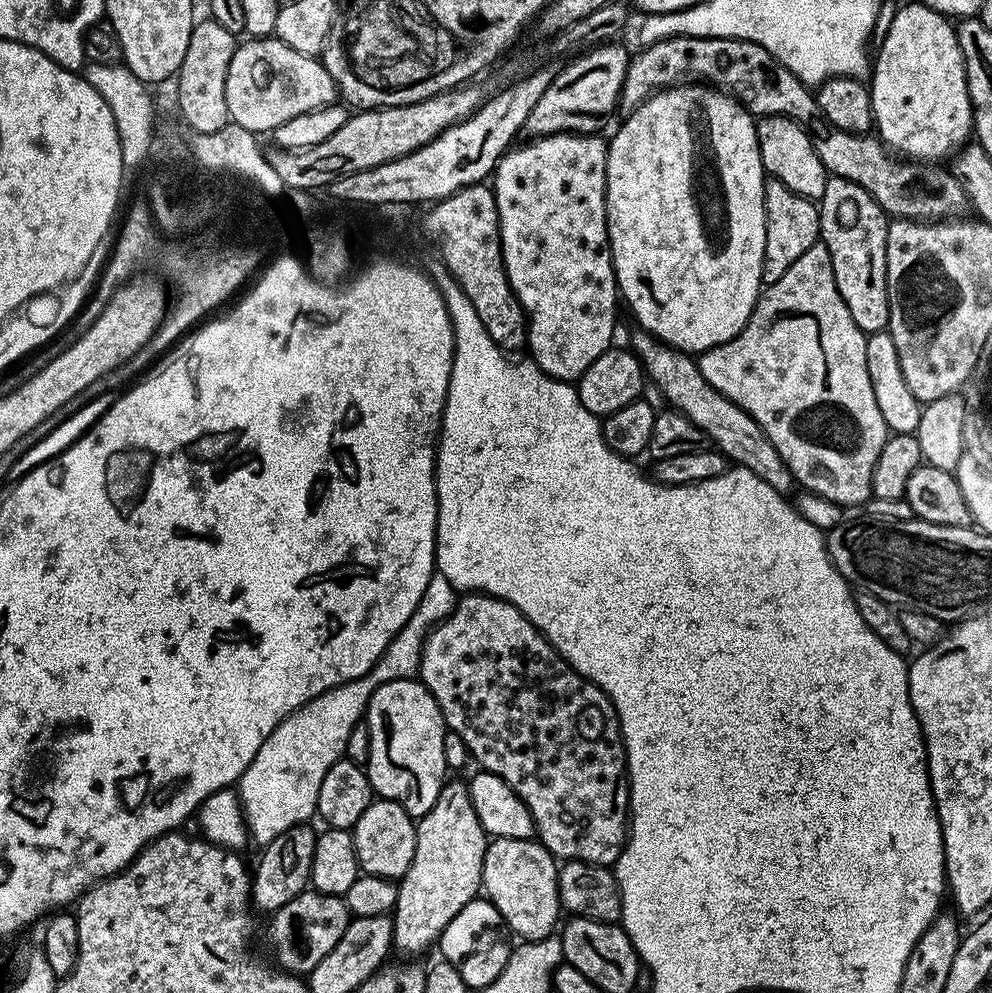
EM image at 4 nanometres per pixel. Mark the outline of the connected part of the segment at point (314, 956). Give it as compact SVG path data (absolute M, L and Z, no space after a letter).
M305 890L298 898L286 902L276 912L271 913L268 924L268 940L272 943L275 963L283 971L293 974L307 974L338 946L338 938L346 930L350 919L347 904L339 896L325 896L323 892Z

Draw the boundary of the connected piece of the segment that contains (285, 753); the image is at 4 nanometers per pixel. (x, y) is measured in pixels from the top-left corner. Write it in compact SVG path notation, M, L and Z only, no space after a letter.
M433 574L430 582L426 582L426 594L422 594L420 605L414 614L410 614L406 626L398 630L390 646L386 646L380 661L365 676L318 694L318 698L302 705L297 712L291 712L272 731L270 738L262 742L258 754L254 754L254 762L246 766L238 781L244 823L248 826L249 837L257 840L257 845L274 842L274 838L290 830L290 826L311 821L311 816L317 815L316 803L318 790L322 790L322 778L326 778L326 770L347 753L350 730L365 719L374 690L391 680L411 680L419 673L429 632L456 609L457 599L457 590L450 586L447 578Z

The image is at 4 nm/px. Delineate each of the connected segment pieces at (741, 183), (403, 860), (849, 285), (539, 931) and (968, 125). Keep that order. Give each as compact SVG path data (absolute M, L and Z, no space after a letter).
M699 82L694 84L677 84L674 88L665 88L663 92L657 92L655 96L651 96L649 100L642 106L638 106L635 110L627 113L623 117L624 125L617 130L608 140L608 157L606 158L606 214L608 215L608 245L612 251L612 265L616 271L616 286L619 295L628 303L630 311L636 315L636 320L641 329L655 336L657 340L668 344L671 348L677 348L679 352L689 354L699 354L708 352L714 346L730 342L740 333L743 328L748 325L750 314L754 310L756 300L762 291L762 258L766 250L766 226L764 225L764 181L766 173L764 163L760 157L760 147L758 146L758 138L756 137L757 121L745 110L745 108L733 100L731 96L711 87L705 86Z
M373 799L362 818L358 818L356 827L351 829L351 834L356 843L356 857L367 875L399 881L406 874L414 858L416 825L403 806L393 800Z
M832 176L819 198L820 240L830 250L834 278L850 318L865 334L885 331L890 318L888 275L886 274L886 234L890 223L883 210L854 182Z
M496 838L489 843L486 850L486 858L484 859L484 878L482 881L482 892L487 899L491 900L492 905L498 910L498 914L502 914L504 923L513 937L518 937L521 941L535 941L546 939L546 937L553 935L557 931L558 925L561 923L562 909L560 907L560 891L558 890L558 882L556 877L558 875L558 860L552 853L544 849L543 844L537 842L535 839L519 840L518 838Z
M922 2L908 4L905 8L903 8L903 6L897 7L894 22L890 22L890 30L886 34L884 41L879 44L877 52L880 53L878 53L877 56L875 53L874 63L870 68L870 91L872 97L872 119L879 139L883 141L893 153L899 154L901 157L907 158L912 162L947 161L949 157L959 152L965 144L969 143L970 137L974 132L972 126L972 103L970 102L970 94L968 93L964 59L962 58L962 50L958 46L958 38L956 37L956 29L953 21L949 19L949 17L943 16L941 12L927 8Z

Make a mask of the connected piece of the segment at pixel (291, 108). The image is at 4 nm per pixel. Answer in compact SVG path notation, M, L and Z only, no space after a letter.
M275 38L245 41L234 50L230 70L226 70L226 106L231 123L255 134L268 134L292 118L337 103L336 83L317 57L298 54Z

